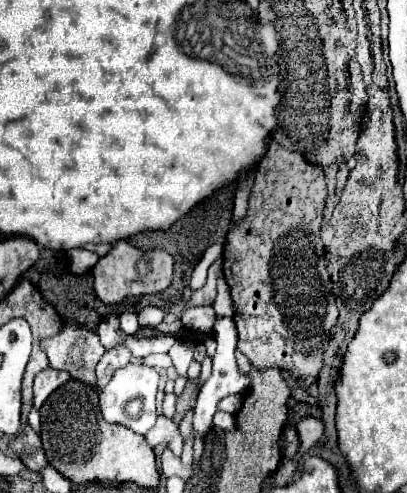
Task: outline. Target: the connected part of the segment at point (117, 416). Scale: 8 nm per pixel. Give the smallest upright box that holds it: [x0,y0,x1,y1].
[100,355,158,434]

